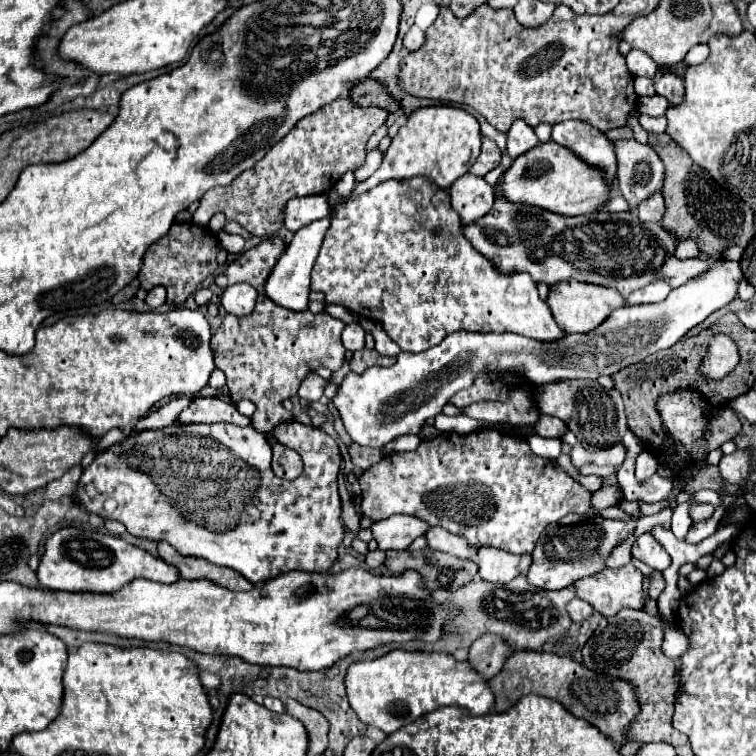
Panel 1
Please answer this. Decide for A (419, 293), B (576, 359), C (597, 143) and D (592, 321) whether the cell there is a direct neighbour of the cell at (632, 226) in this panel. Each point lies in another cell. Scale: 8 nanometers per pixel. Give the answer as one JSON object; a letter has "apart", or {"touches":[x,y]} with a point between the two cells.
{"A":{"touches":[491,262]},"B":{"touches":[691,278]},"C":"apart","D":{"touches":[610,287]}}

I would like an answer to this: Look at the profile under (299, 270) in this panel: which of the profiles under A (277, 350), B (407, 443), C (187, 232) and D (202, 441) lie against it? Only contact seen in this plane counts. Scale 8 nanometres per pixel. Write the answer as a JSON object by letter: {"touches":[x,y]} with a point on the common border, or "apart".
{"A":{"touches":[281,305]},"B":"apart","C":"apart","D":"apart"}

